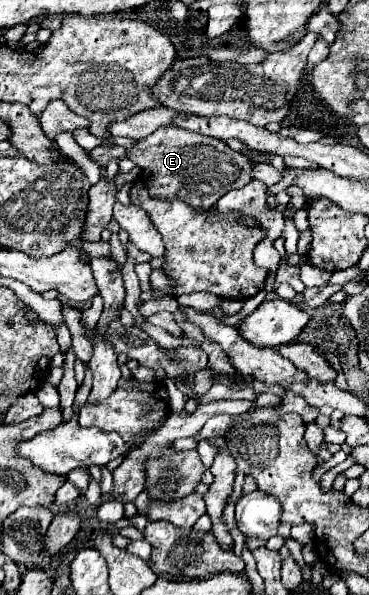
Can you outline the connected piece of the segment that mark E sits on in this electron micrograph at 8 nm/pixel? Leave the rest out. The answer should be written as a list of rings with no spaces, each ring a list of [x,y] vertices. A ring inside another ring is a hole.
[[[178,126],[158,128],[144,140],[138,140],[130,150],[128,158],[142,170],[144,186],[152,198],[160,200],[182,200],[196,212],[210,210],[220,196],[230,190],[242,188],[252,180],[252,158],[230,150],[226,142],[214,140]]]

